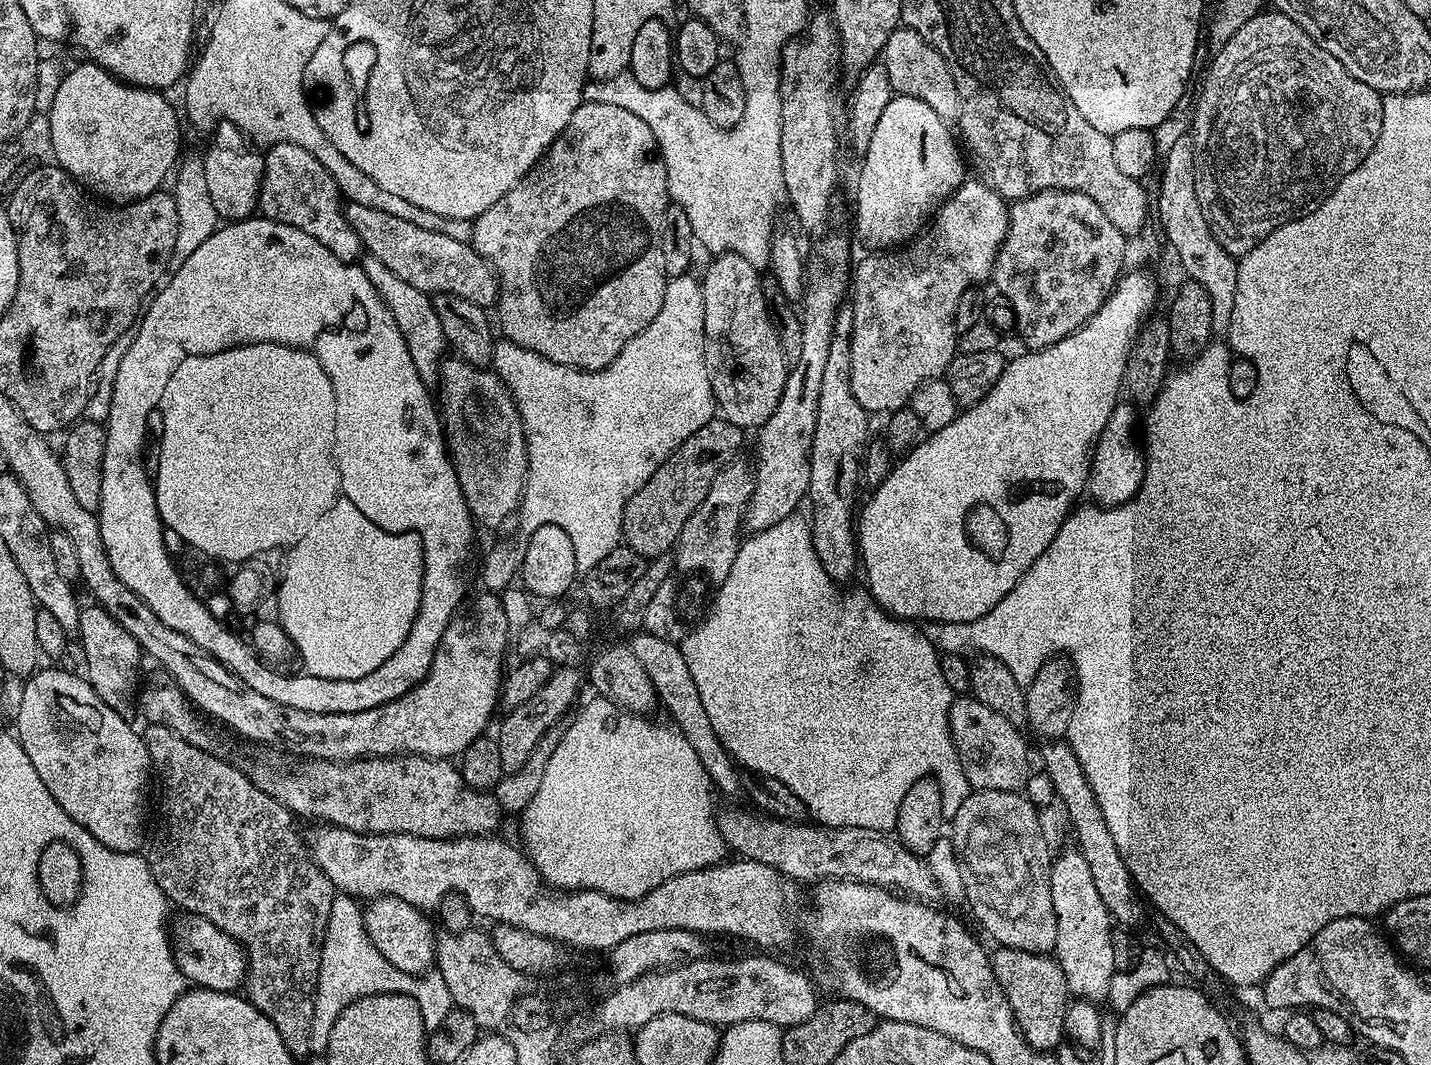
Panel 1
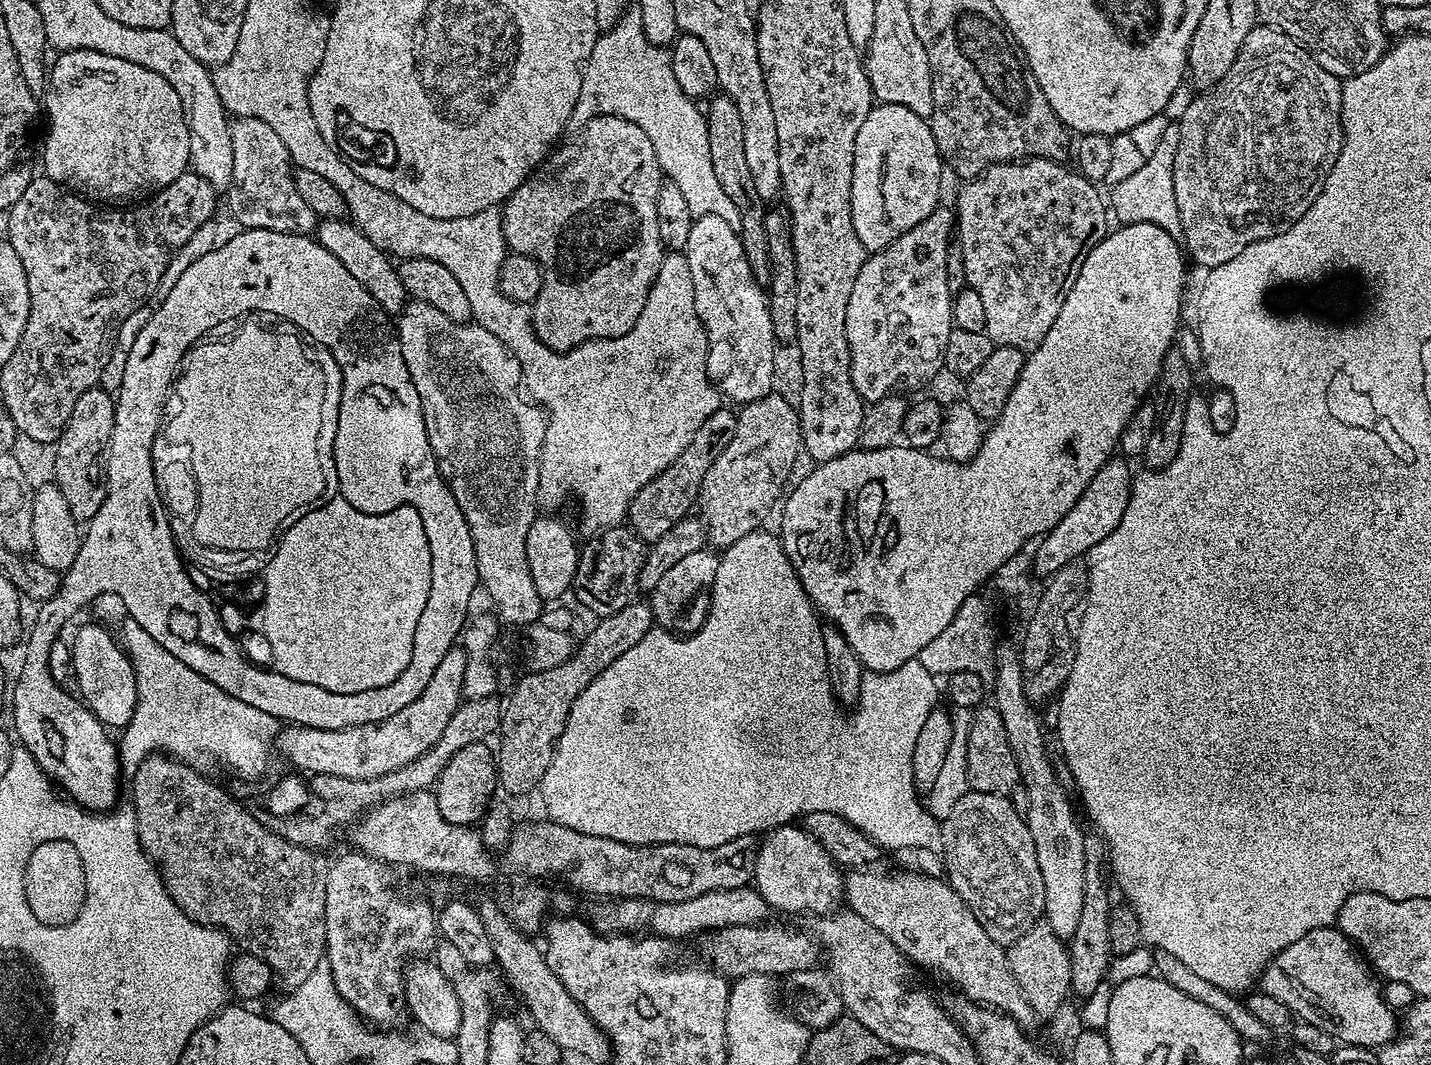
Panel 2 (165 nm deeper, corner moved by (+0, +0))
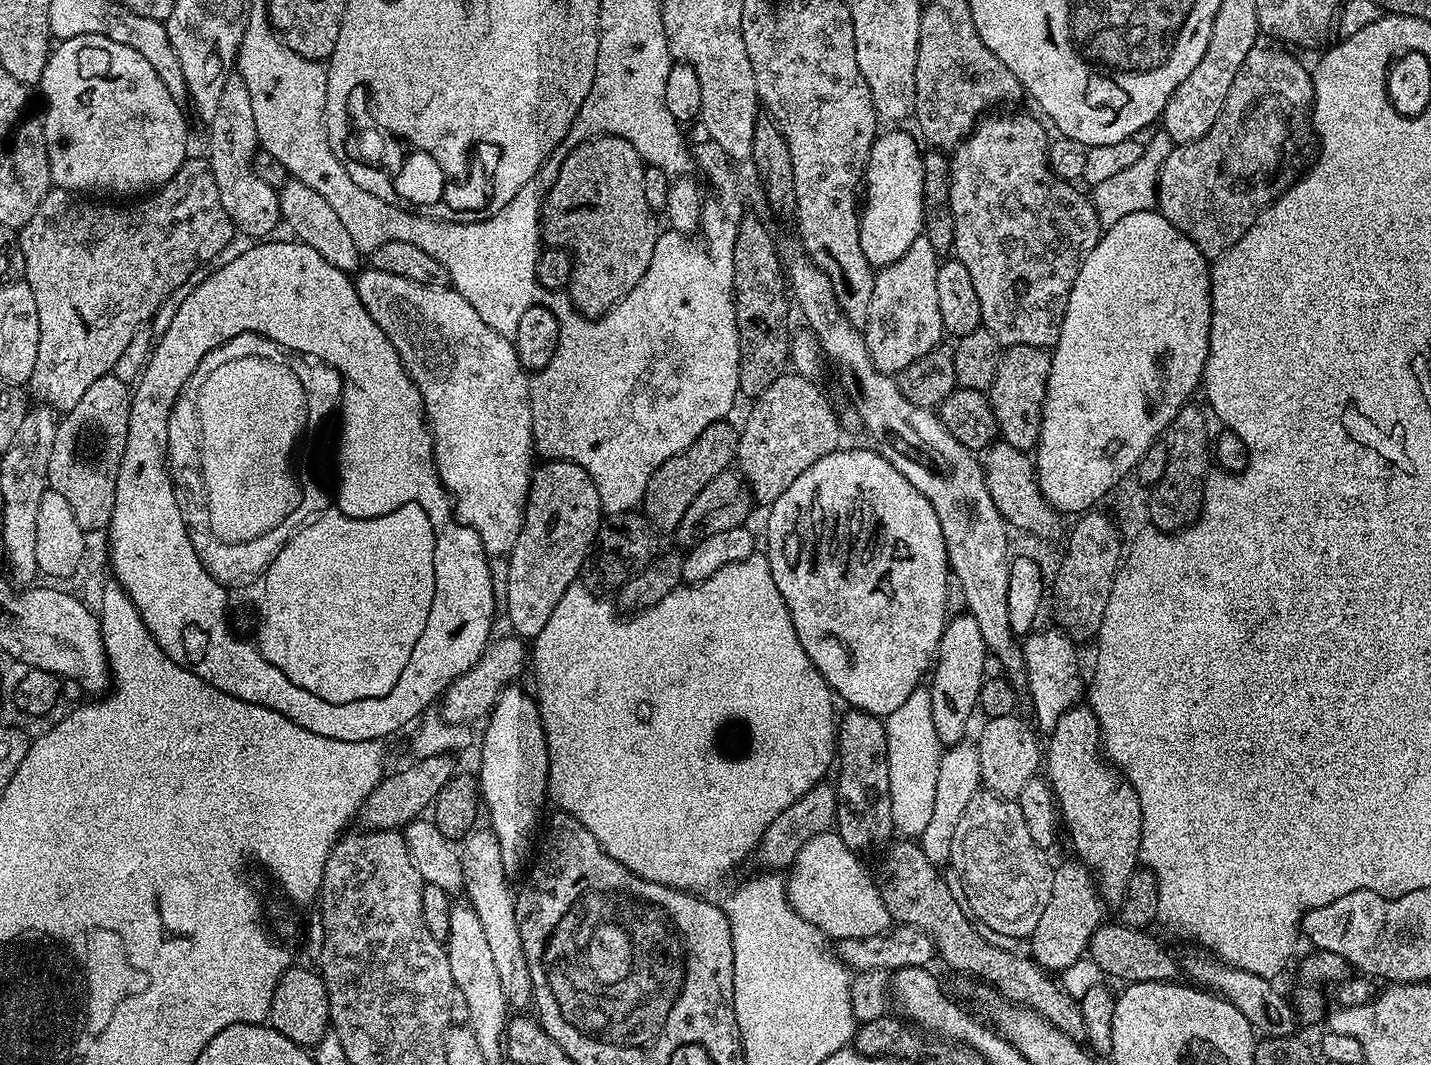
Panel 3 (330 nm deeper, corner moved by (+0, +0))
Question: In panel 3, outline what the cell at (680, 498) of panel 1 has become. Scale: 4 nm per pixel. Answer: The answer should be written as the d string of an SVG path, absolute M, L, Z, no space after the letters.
M725 421L714 422L698 434L699 443L691 451L685 452L680 459L670 458L664 462L664 468L654 472L647 487L648 512L651 512L649 524L660 530L666 528L670 534L675 533L678 522L682 522L682 514L686 514L686 506L698 498L700 485L727 464L731 447L738 445L733 433L734 428Z

